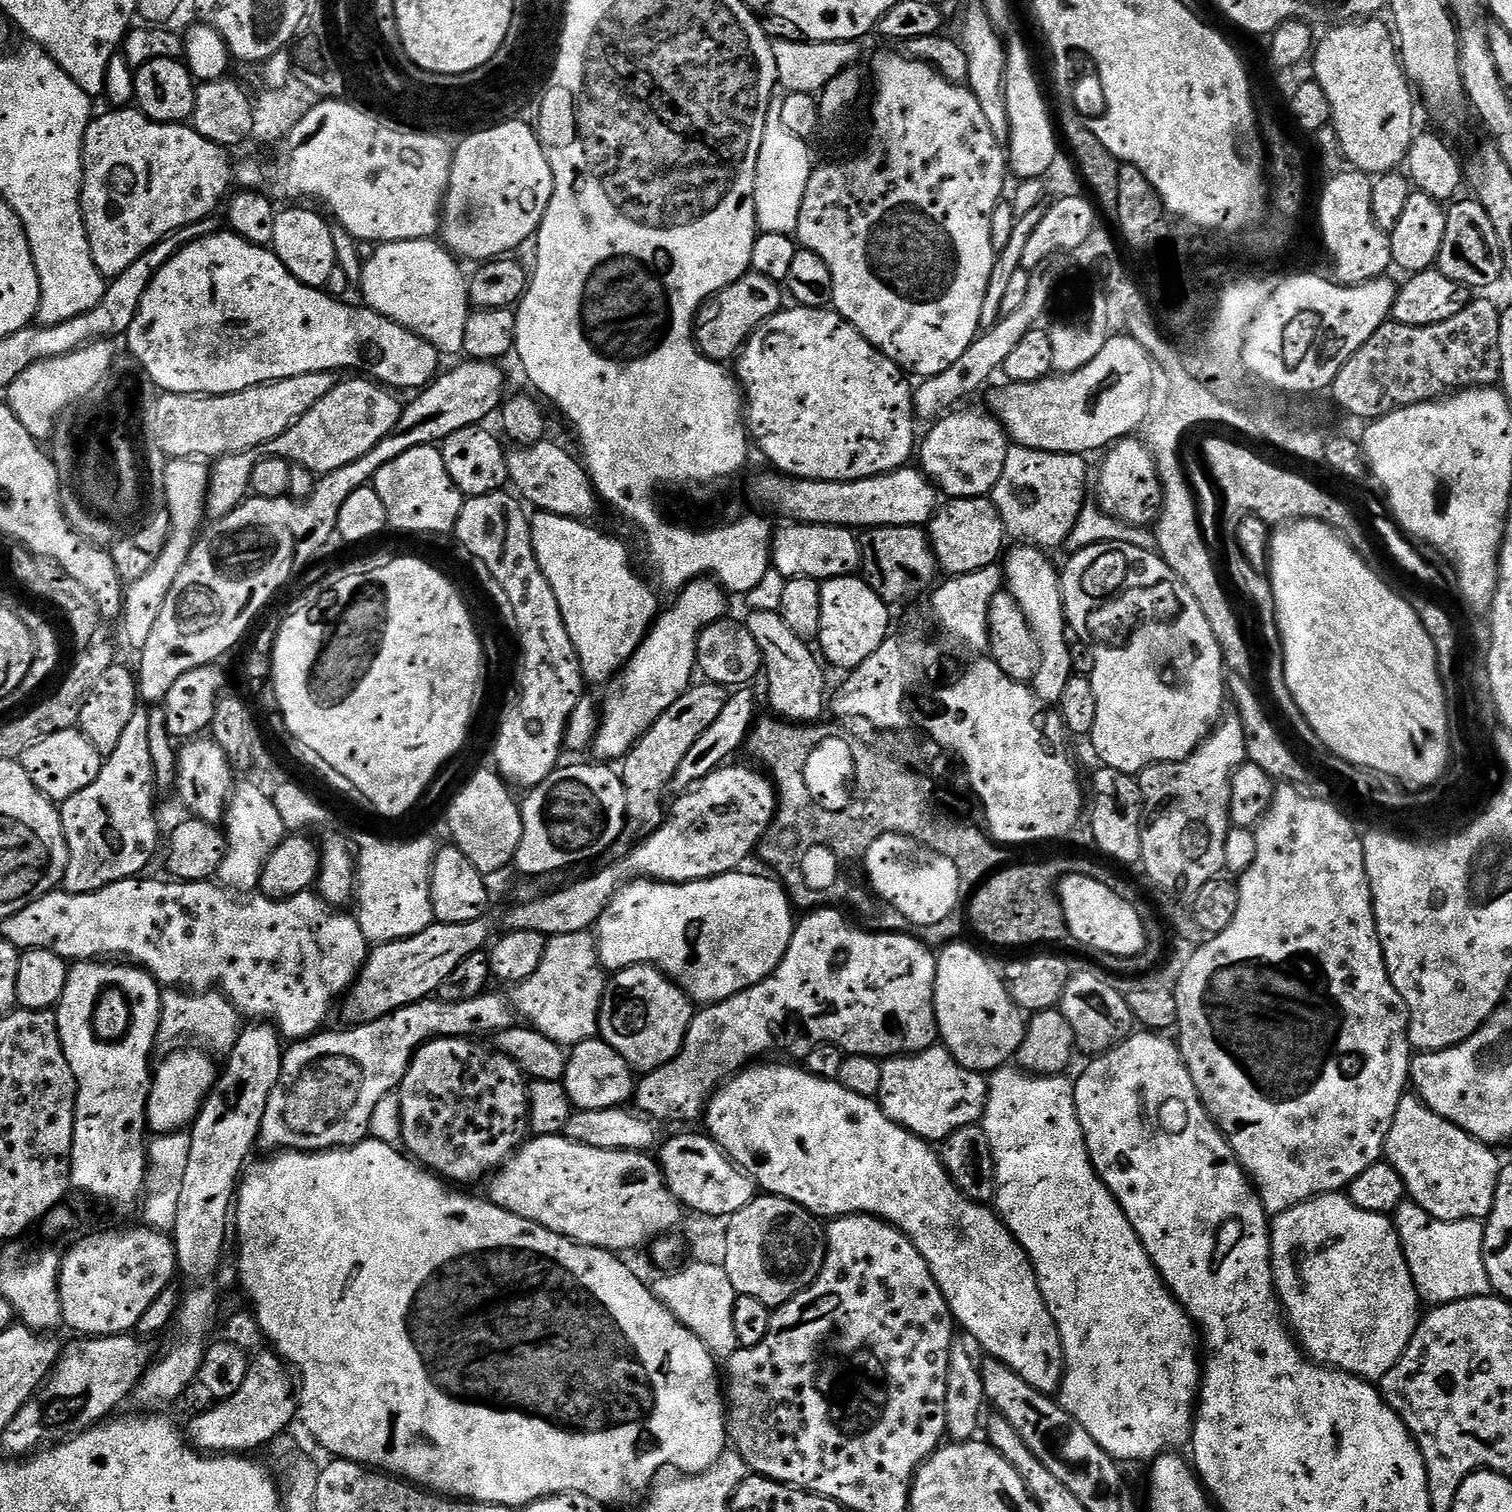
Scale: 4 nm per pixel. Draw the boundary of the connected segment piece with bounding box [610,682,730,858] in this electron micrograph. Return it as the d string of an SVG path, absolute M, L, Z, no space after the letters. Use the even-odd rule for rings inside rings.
M711 682L693 683L680 695L678 702L674 702L674 706L666 710L666 714L656 719L646 730L644 737L628 751L622 761L628 819L623 838L617 840L610 849L613 857L623 858L628 855L630 844L627 844L627 840L639 842L662 827L666 819L666 805L669 803L668 784L670 788L678 774L678 766L682 766L682 758L686 758L686 753L693 748L694 742L698 742L698 738L702 738L702 734L706 734L706 730L714 726L729 695L729 689L725 685Z

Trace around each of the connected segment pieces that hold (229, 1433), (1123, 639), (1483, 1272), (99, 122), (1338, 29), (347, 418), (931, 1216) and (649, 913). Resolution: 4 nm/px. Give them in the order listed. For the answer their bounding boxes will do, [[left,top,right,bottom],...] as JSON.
[[186,1351,298,1454],[1060,541,1226,774],[1394,1202,1493,1305],[80,106,234,278],[1312,18,1416,174],[267,379,402,474],[702,1062,1064,1394],[594,871,794,1006]]

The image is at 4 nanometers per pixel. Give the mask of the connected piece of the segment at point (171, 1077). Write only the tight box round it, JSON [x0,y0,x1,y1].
[146,1048,218,1134]

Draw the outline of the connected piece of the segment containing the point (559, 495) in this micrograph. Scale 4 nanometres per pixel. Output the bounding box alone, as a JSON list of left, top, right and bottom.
[507,438,598,521]

